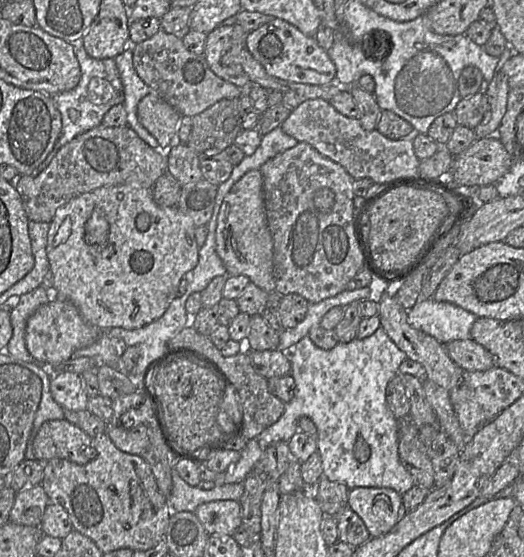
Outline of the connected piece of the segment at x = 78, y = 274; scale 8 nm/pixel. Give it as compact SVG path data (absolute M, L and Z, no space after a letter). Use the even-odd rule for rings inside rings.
M118 184L79 195L61 206L50 222L47 243L50 290L56 298L73 303L83 319L101 331L144 327L166 312L177 297L182 278L197 266L199 247L195 237L196 227L192 218L177 206L158 205L154 201L152 188ZM92 215L95 229L99 230L91 233L90 238Z

